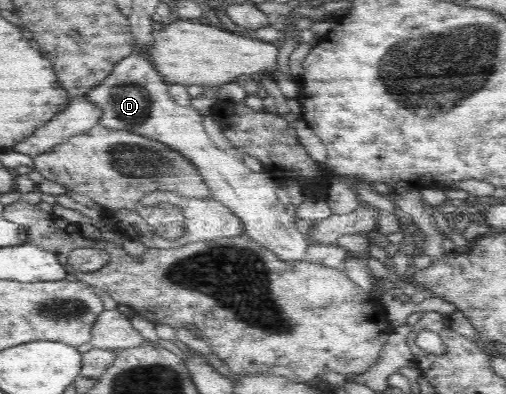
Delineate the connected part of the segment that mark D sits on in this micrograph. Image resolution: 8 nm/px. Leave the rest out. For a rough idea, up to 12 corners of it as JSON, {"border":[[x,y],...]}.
{"border":[[144,49],[86,97],[100,124],[190,159],[244,234],[288,263],[309,243],[279,177],[218,148]]}

